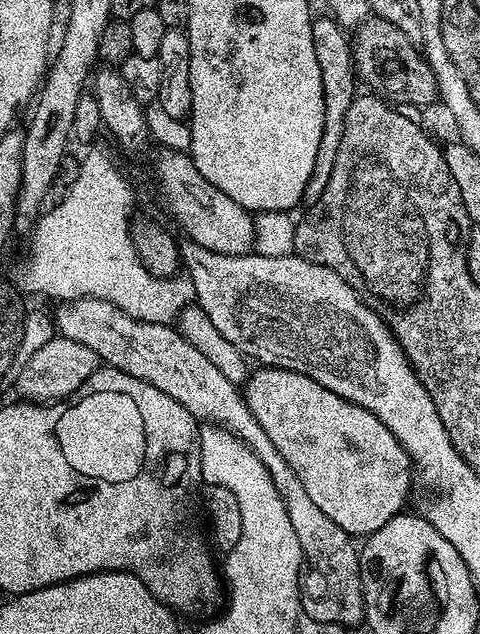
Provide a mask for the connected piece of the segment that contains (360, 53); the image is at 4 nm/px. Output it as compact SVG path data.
M377 16L366 17L359 26L353 27L352 49L354 73L370 85L367 87L373 93L403 107L430 106L439 101L436 76L426 62L426 55L396 24L388 24L388 20Z

